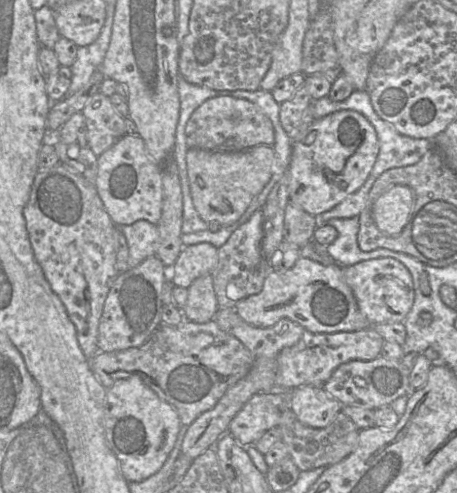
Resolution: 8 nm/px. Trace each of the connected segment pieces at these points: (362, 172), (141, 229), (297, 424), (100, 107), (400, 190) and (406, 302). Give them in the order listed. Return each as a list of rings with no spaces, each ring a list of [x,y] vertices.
[[[341,110],[315,120],[292,144],[289,165],[290,201],[315,217],[329,211],[357,191],[367,180],[379,152],[376,131],[369,120],[353,110]]]
[[[139,220],[130,225],[118,226],[127,240],[130,269],[145,259],[155,256],[158,243],[158,228],[148,221]]]
[[[290,404],[279,427],[282,432],[281,441],[288,449],[288,457],[302,472],[319,467],[329,467],[342,461],[356,448],[360,432],[356,424],[343,411],[340,411],[334,421],[325,428],[309,427],[299,421]]]
[[[102,93],[89,97],[81,114],[85,118],[87,128],[87,147],[97,156],[100,156],[127,134],[125,118],[116,112],[109,98]]]
[[[395,185],[376,198],[371,207],[371,216],[381,232],[397,235],[408,224],[413,205],[412,189],[404,185]]]
[[[394,258],[365,260],[342,266],[344,280],[351,288],[360,311],[372,324],[403,322],[414,302],[414,287],[409,270]]]

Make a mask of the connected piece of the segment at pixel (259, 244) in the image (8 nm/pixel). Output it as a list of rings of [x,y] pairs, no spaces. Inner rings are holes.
[[[262,208],[256,210],[248,221],[240,225],[227,242],[217,250],[217,264],[210,274],[219,308],[234,309],[240,300],[258,294],[263,288],[267,274],[273,270],[264,248],[265,221],[262,214]]]

